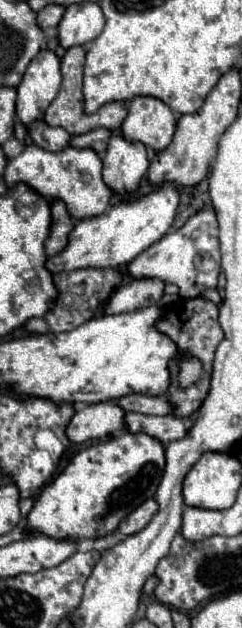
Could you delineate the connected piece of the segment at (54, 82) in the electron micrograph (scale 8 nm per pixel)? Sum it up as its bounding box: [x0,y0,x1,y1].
[17,49,61,129]

